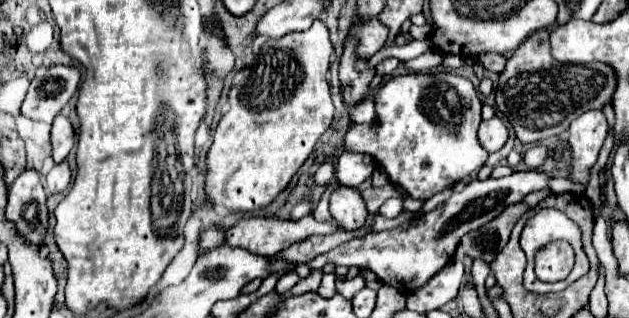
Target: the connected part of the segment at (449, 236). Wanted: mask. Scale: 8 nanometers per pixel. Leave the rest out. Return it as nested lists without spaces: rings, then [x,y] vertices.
[[[515,171],[503,179],[485,179],[485,181],[471,181],[465,189],[455,191],[445,203],[437,209],[389,231],[369,233],[365,237],[351,239],[325,255],[315,257],[309,267],[323,269],[327,261],[343,267],[369,267],[377,273],[377,277],[397,287],[399,291],[415,291],[417,287],[425,285],[437,271],[441,271],[453,257],[461,237],[473,229],[495,219],[507,205],[521,201],[527,193],[537,189],[547,189],[549,175],[541,171]]]

